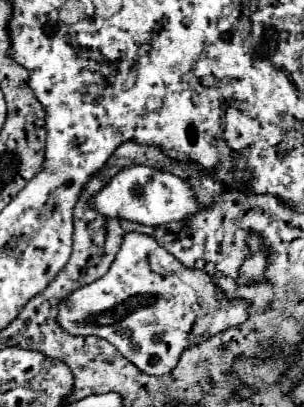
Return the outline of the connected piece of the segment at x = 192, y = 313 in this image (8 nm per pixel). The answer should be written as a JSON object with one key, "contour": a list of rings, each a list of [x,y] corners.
{"contour":[[[129,233],[123,239],[121,251],[117,253],[111,269],[99,281],[73,291],[57,307],[57,321],[69,335],[97,335],[113,343],[123,357],[127,357],[141,371],[151,375],[169,373],[177,365],[181,351],[193,343],[231,327],[243,323],[247,317],[247,307],[241,301],[227,301],[219,295],[217,287],[205,271],[189,269],[181,265],[171,253],[157,245],[149,235]]]}

